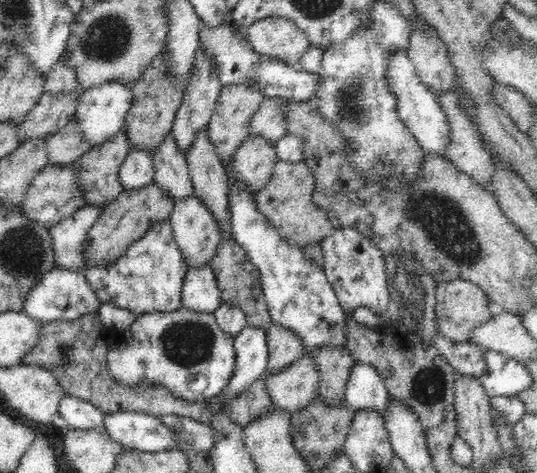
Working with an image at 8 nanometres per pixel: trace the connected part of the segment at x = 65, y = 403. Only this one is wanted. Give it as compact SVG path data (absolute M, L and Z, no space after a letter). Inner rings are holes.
M66 395L59 401L59 414L72 429L102 428L106 413L91 402Z

